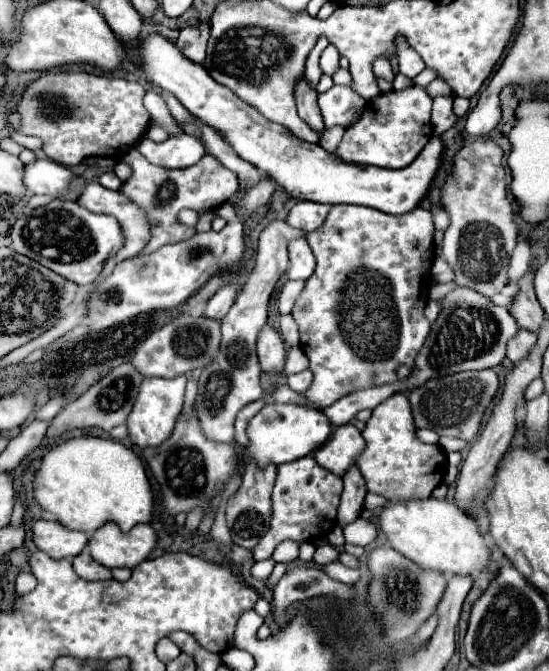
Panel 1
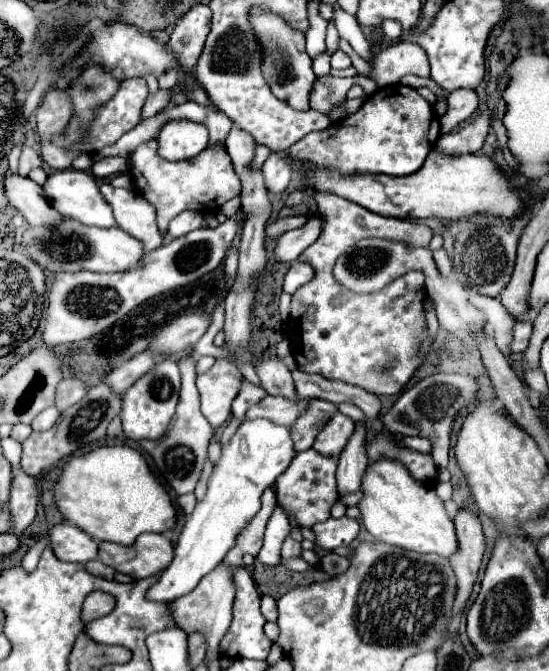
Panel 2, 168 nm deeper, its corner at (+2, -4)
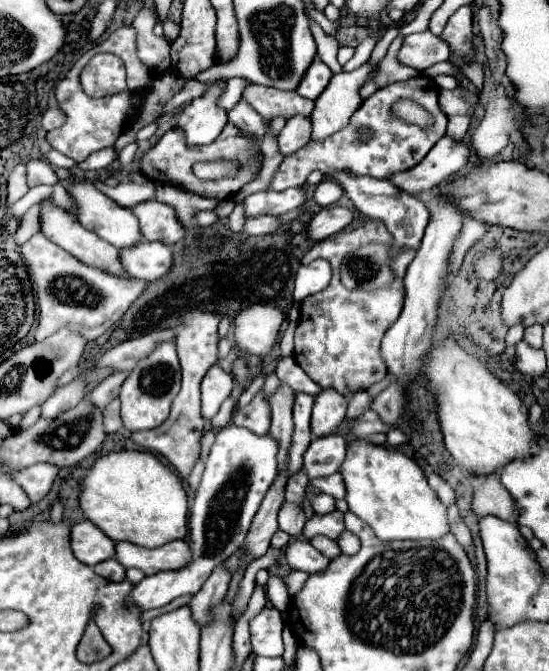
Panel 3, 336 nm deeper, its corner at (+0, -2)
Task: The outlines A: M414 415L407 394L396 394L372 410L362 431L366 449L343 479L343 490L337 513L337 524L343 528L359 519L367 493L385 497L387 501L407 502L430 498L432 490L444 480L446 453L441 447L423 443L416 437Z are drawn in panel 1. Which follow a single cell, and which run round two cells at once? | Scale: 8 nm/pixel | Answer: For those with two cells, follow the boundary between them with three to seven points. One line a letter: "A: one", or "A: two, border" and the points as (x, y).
A: two, border (356, 465), (363, 476), (366, 489), (369, 492)

